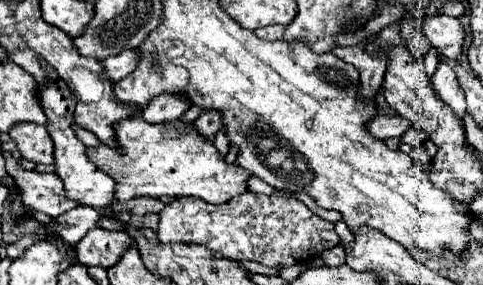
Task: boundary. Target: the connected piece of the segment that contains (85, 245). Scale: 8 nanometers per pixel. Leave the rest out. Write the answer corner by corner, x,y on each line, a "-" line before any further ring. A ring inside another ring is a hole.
102,227
90,229
78,243
78,261
86,267
114,267
124,251
134,243
126,231
106,231

